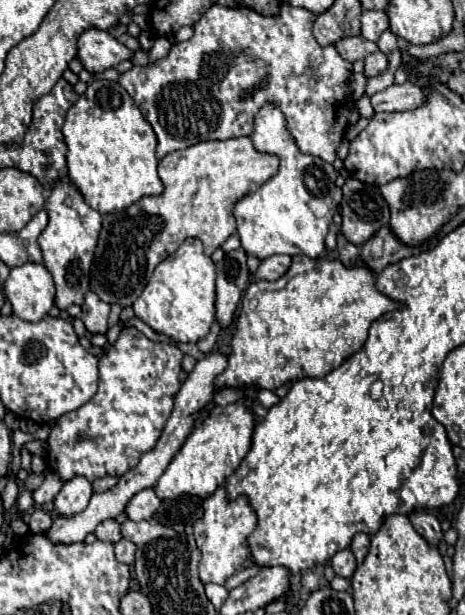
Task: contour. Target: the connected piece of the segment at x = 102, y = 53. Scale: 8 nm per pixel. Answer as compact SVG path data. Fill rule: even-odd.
M92 27L78 37L78 59L90 73L118 67L124 59L130 59L130 55L132 51L118 43L108 31Z

